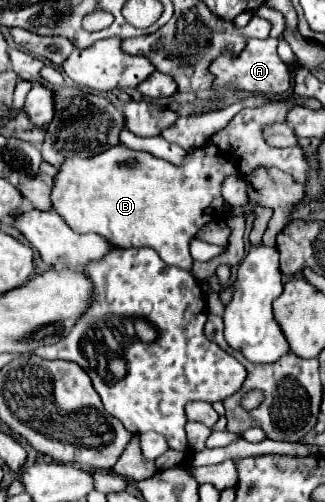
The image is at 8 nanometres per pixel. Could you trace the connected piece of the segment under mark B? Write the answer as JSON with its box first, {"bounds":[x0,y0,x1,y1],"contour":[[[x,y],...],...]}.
{"bounds":[51,106,309,270],"contour":[[[265,106],[259,110],[243,110],[239,112],[223,130],[219,130],[215,134],[215,140],[219,140],[219,136],[223,136],[225,146],[219,146],[215,142],[207,142],[203,148],[193,150],[189,154],[189,160],[185,164],[183,170],[179,170],[177,166],[155,158],[147,152],[135,152],[127,146],[113,146],[111,150],[91,156],[91,158],[71,158],[65,160],[55,174],[55,188],[51,188],[51,202],[53,202],[53,210],[69,224],[71,230],[75,232],[93,232],[103,236],[107,242],[111,242],[111,246],[119,246],[119,248],[139,248],[139,246],[149,246],[153,248],[163,262],[167,264],[175,264],[183,270],[189,270],[193,264],[193,258],[189,256],[189,238],[195,238],[195,232],[199,232],[199,228],[209,222],[211,214],[215,212],[215,200],[221,200],[221,190],[219,184],[225,176],[233,174],[233,176],[241,176],[241,170],[245,170],[245,174],[249,174],[249,170],[253,170],[255,166],[277,166],[279,170],[285,170],[287,174],[291,174],[297,182],[305,182],[305,174],[309,170],[303,150],[301,148],[271,148],[265,144],[263,136],[261,136],[261,128],[265,124],[271,122],[283,122],[285,114],[291,110],[293,106]]]}

